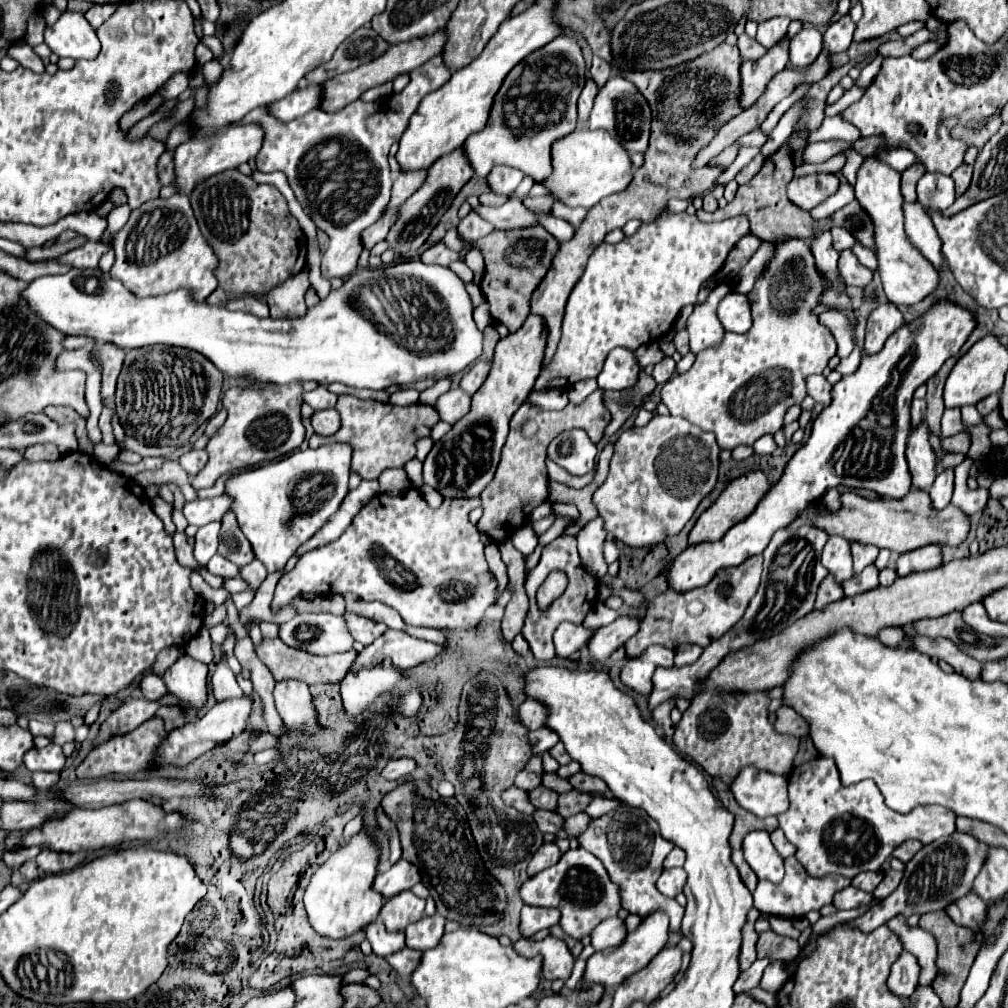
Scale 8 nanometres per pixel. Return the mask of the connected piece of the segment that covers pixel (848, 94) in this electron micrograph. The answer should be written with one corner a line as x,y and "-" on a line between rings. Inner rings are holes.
854,85
849,91
846,91
844,95
835,103
827,105
825,109
825,116
835,116
843,112
849,105
858,101
865,93
865,89
859,88

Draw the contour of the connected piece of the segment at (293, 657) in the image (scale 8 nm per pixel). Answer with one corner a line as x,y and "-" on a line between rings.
265,637
259,645
255,645
255,653
269,667
269,671
273,673
273,677
277,681
297,679
297,681
305,681
307,685
313,685
313,683
339,683
345,677
345,671
349,669
349,665
353,663
353,659
357,655
357,651
351,649
351,651
341,653
341,655
319,657
319,655
305,653
301,649
291,649
281,639
269,639
269,637

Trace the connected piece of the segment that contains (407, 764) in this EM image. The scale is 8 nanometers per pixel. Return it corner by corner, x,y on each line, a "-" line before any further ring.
395,759
395,761
387,763
387,767
383,771
383,777
389,779
389,781
397,781
405,775
411,775
415,767
417,767
417,763
413,759

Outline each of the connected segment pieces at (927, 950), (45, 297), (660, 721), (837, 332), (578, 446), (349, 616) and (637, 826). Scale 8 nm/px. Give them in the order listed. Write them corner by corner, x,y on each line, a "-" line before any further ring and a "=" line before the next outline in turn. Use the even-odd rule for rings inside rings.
893,917
887,927
897,933
897,937
901,939
901,945
905,951
909,951
911,955
917,957
919,965
921,965
921,981
919,985
931,985
933,977
937,975
937,943
935,937
921,929
921,927
909,927
905,917
=
411,261
411,263
399,263
399,265
391,265
391,267
385,267
385,269
375,269
369,273
373,277
373,285
375,285
375,293
379,291
381,297
385,299
385,317
383,319
377,319
377,311
375,309
367,309
365,307
365,301
361,301
361,297
357,295
357,291
363,287
363,285
371,285
367,283
367,271
363,273
357,271
353,273
353,277
349,277
339,289
331,289
331,293
319,301
319,305
315,307
309,307
307,313
303,317
281,317
281,319
273,319
273,317
265,317
265,319
259,319
255,315
249,315
249,313
243,313
243,311
229,311
227,307
215,307
215,305
209,305
209,303
199,303
193,299
193,293
189,293
187,289
181,289
181,291
173,291
173,293
167,293
167,295
159,295
159,297
137,297
133,293
129,293
129,289
119,281
119,279
111,279
111,277
105,277
99,269
87,269
87,271
81,271
81,269
71,269
69,273
65,275
47,275
47,277
39,277
35,279
33,283
29,283
29,287
25,289
23,297
27,299
27,303
31,305
31,309
43,319
47,321
51,327
59,329
61,333
65,335
79,335
79,337
93,337
95,341
109,341
121,349
135,349
135,347
149,347
149,345
171,345
171,347
185,347
185,349
191,349
191,351
197,351
201,353
203,357
207,357
223,375
231,377
231,379
247,379
249,383
275,383
275,385
287,385
287,383
293,383
293,381
315,381
319,385
331,385
331,383
343,383
343,385
349,385
349,387
357,387
357,389
373,389
373,391
383,391
391,385
401,385
401,387
409,387
417,381
425,381
425,379
445,379
445,377
451,377
459,371
463,371
465,367
469,367
473,361
477,361
481,357
481,349
483,349
483,333
477,329
475,321
473,321
473,303
471,303
471,297
467,295
465,291
465,285
463,281
449,269
449,267
441,267
441,265
425,265
421,261
-
95,277
99,281
95,293
85,293
85,283
=
673,699
673,701
667,701
667,703
661,703
657,709
653,709
653,719
655,719
657,725
661,725
663,735
665,735
667,739
671,739
671,737
673,737
673,731
675,731
675,725
673,725
673,721
671,721
671,717
669,717
673,707
675,707
675,699
=
828,310
819,315
819,321
823,325
827,325
828,329
831,329
831,333
837,341
837,355
841,359
847,357
855,347
855,341
853,341
855,339
855,329
849,323
849,319
837,311
=
571,429
551,441
547,455
567,473
581,477
593,471
597,449
583,429
=
343,613
345,617
345,623
349,625
349,633
353,633
353,639
363,643
363,645
369,645
373,643
381,633
385,633
385,625
381,623
375,623
371,619
365,619
365,617
359,617
355,613
=
623,803
617,809
589,821
585,833
577,837
577,843
579,847
589,849
605,865
609,879
619,887
623,909
639,917
647,917
655,911
665,911
671,919
671,931
679,931
683,907
675,899
661,895
655,887
655,881
663,871
663,859
673,849
673,843
661,837
657,823
647,813

